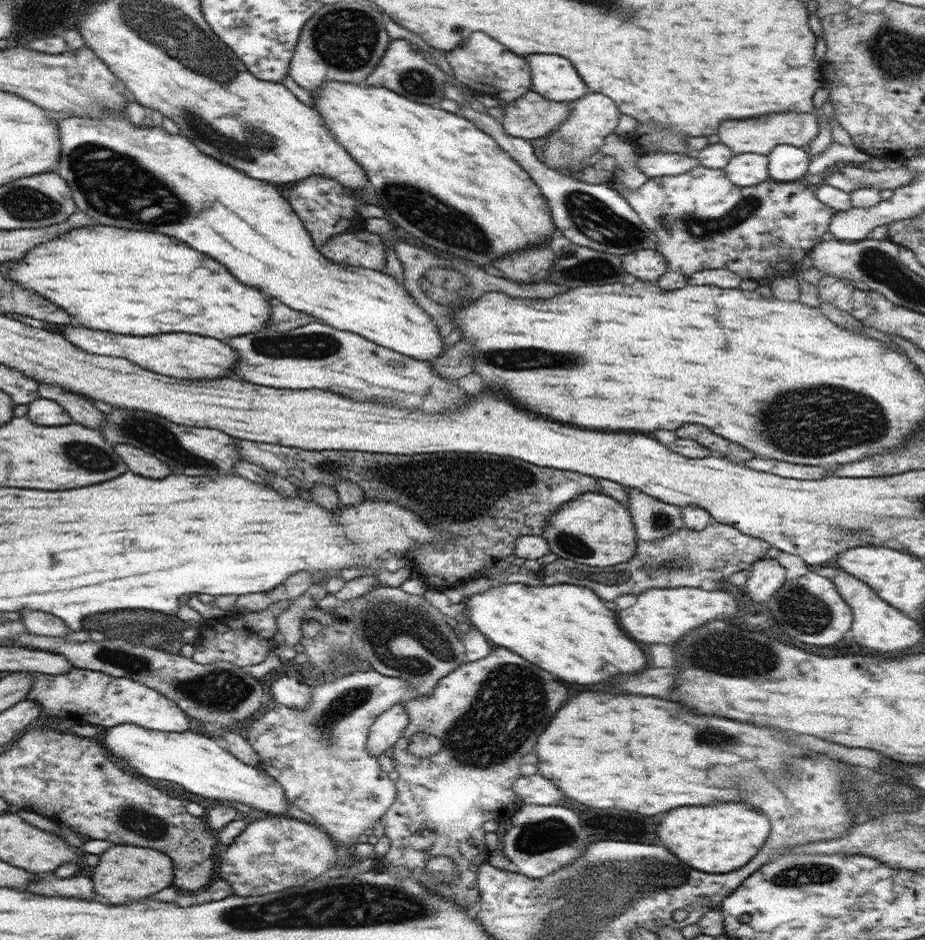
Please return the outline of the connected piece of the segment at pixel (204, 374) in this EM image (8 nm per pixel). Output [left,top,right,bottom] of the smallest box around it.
[60,326,238,380]

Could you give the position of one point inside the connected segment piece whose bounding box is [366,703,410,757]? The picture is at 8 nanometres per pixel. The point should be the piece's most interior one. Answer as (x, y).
(387, 728)

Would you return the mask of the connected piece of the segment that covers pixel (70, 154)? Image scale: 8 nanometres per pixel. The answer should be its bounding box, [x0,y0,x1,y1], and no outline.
[54,112,444,361]

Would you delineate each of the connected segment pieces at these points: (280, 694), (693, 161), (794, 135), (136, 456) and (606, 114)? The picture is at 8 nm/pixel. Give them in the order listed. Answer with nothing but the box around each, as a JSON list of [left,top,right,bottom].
[[271,674,313,710],[636,151,700,176],[717,112,818,156],[116,444,170,478],[544,92,620,173]]

